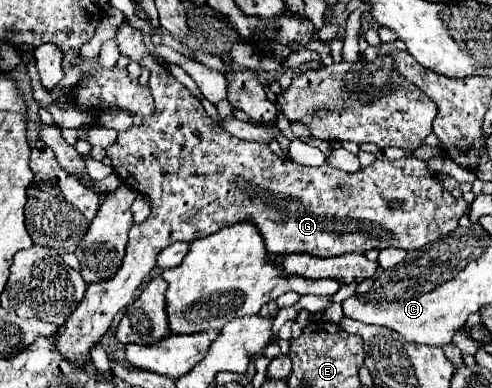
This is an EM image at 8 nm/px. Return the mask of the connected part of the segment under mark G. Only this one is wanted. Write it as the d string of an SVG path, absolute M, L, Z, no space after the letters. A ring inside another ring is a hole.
M123 22L115 38L121 54L125 54L131 62L137 62L143 70L149 70L149 88L155 98L155 112L149 118L145 118L141 126L131 126L119 132L115 144L107 148L107 158L111 160L111 168L119 174L123 182L129 184L129 188L149 196L151 214L145 222L131 226L129 244L119 272L111 280L89 284L79 308L71 312L67 324L63 324L63 328L59 330L59 354L65 360L71 360L71 364L91 364L91 350L109 330L115 314L133 302L135 290L141 286L145 276L157 266L159 252L177 240L193 242L211 236L221 228L239 222L251 222L263 236L269 254L305 252L311 256L329 258L349 252L363 254L371 248L381 250L389 246L401 250L417 250L453 232L457 228L459 218L469 212L469 202L465 202L462 197L453 198L447 190L443 190L439 178L427 170L427 164L413 156L393 162L375 160L371 166L361 168L357 172L343 172L329 168L329 164L323 164L319 168L307 168L293 160L285 160L273 154L267 144L237 140L235 136L219 128L219 124L205 112L199 98L193 96L191 90L185 88L181 82L177 82L171 76L171 72L163 64L159 64L155 56L149 54L143 34L139 30L131 28L129 22ZM393 202L401 202L401 206L391 208ZM363 222L373 224L373 236L365 232Z

